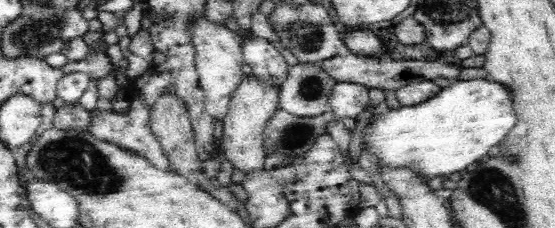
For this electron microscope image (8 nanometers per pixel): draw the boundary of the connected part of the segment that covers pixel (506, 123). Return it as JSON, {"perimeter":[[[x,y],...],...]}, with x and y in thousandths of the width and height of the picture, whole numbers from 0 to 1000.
{"perimeter":[[[856,342],[818,355],[764,452],[701,469],[694,509],[683,504],[658,570],[654,614],[665,667],[690,711],[686,728],[737,737],[769,794],[852,737],[885,645],[903,632],[928,544],[917,390],[888,351]]]}

